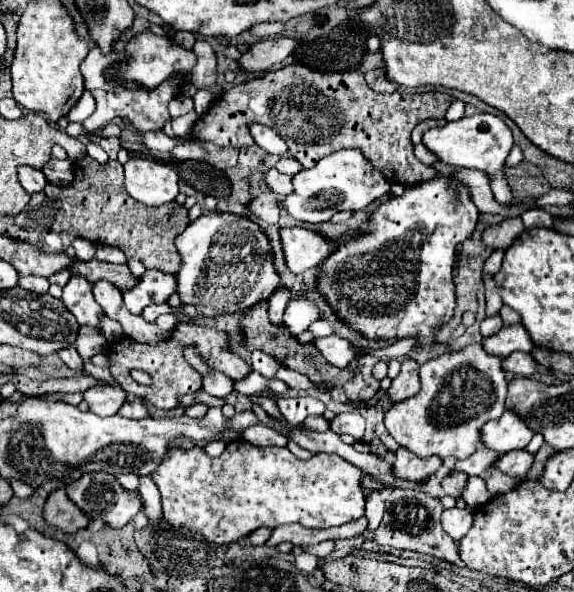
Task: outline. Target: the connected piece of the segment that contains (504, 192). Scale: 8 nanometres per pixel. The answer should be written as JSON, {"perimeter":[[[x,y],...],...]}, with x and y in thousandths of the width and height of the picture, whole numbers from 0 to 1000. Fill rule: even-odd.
{"perimeter":[[[822,194],[805,198],[801,204],[780,204],[774,215],[746,218],[735,228],[739,248],[760,262],[763,272],[787,279],[787,282],[812,282],[812,285],[833,285],[843,289],[854,299],[854,316],[875,346],[889,346],[892,340],[892,319],[885,313],[885,299],[878,296],[882,265],[895,245],[892,225],[882,215],[882,208],[868,194]]]}

